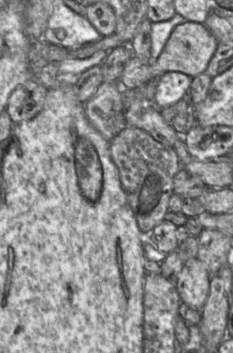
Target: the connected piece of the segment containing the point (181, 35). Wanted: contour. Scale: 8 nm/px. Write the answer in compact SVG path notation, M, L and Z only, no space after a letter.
M186 21L177 25L168 41L166 42L160 56L156 61L151 62L147 82L140 88L142 97L148 104L154 105L154 96L157 86L157 79L166 72L181 72L191 78L205 73L207 66L217 48L217 40L214 34L204 23Z

